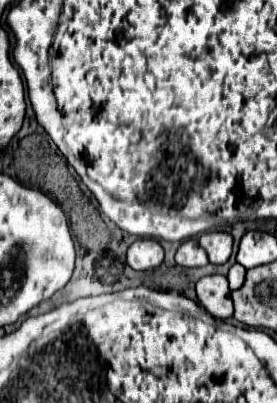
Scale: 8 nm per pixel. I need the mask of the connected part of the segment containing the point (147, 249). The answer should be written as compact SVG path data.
M138 239L128 249L128 265L136 271L156 269L164 261L164 249L156 239Z

